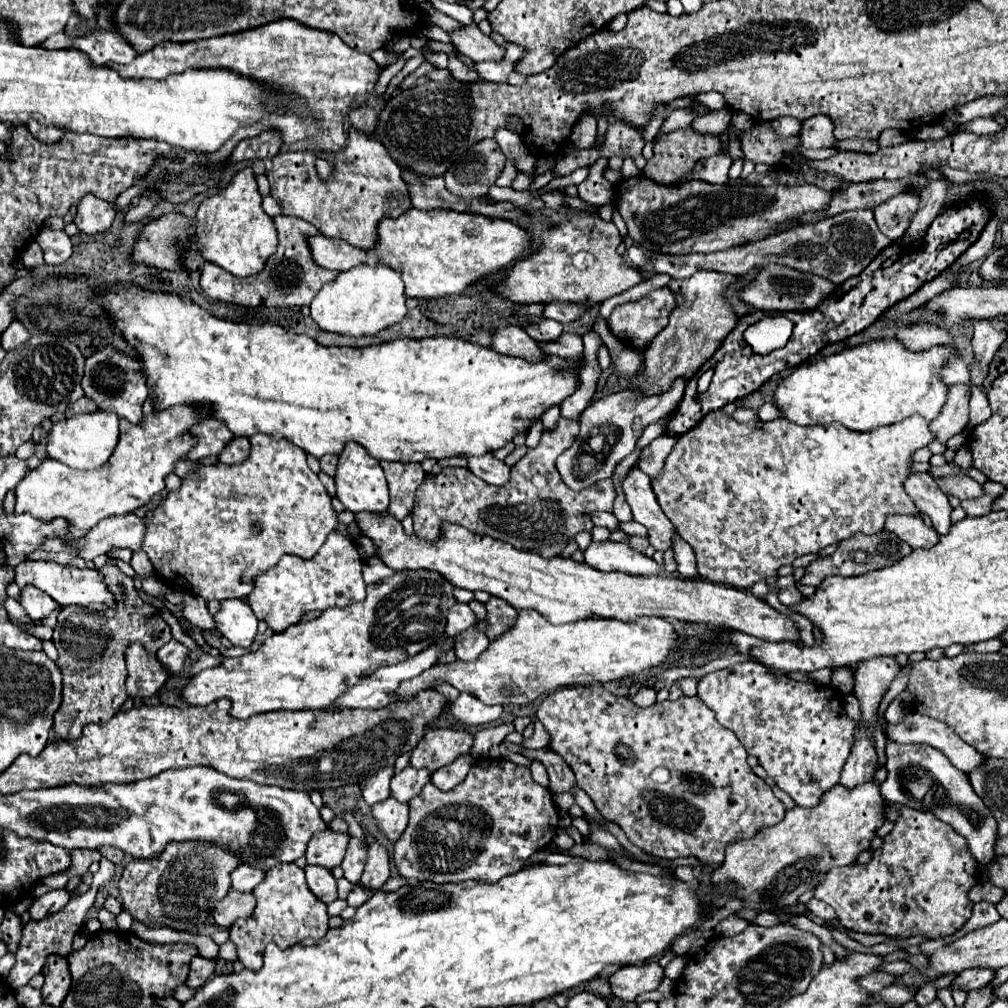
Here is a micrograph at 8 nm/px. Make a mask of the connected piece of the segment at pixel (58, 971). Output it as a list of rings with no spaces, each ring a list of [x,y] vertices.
[[[51,955],[45,961],[45,967],[41,973],[45,977],[45,985],[41,987],[43,1003],[59,1007],[63,1003],[65,995],[69,993],[69,987],[71,987],[71,973],[69,973],[67,959]]]

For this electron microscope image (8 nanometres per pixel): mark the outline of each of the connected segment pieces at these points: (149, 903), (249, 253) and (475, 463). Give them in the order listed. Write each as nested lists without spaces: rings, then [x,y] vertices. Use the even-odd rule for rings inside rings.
[[[171,841],[159,857],[133,859],[119,879],[125,911],[141,923],[169,925],[175,929],[183,927],[183,931],[203,927],[215,905],[231,889],[229,875],[241,863],[235,855],[237,853],[229,853],[207,841]],[[169,903],[175,905],[173,913],[165,911]]]
[[[251,169],[239,171],[225,191],[199,205],[195,237],[203,259],[223,267],[235,277],[249,277],[263,271],[267,259],[277,249],[277,231],[273,219],[261,207],[261,195]]]
[[[487,453],[483,457],[467,457],[469,461],[469,469],[483,481],[487,481],[489,485],[505,485],[509,481],[509,467],[495,459],[493,453]]]

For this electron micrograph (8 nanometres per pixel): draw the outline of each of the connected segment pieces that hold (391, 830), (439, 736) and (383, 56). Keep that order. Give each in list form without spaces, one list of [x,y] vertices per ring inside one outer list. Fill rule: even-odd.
[[[389,797],[389,799],[373,805],[373,817],[377,819],[377,825],[381,827],[385,837],[391,843],[395,843],[401,837],[403,829],[407,827],[409,805],[399,803],[395,797]]]
[[[427,729],[427,747],[417,745],[411,755],[411,767],[427,767],[435,771],[453,763],[461,755],[469,755],[473,735],[457,729]]]
[[[384,48],[372,52],[370,55],[379,65],[384,67],[397,62],[402,56],[402,54],[395,55],[393,53],[389,53],[388,51],[385,51]]]

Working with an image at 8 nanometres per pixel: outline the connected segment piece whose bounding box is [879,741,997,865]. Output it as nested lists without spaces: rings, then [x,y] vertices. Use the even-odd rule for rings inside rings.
[[[887,741],[887,779],[881,783],[879,793],[893,803],[903,803],[903,805],[911,805],[913,809],[921,809],[921,811],[931,811],[935,817],[939,817],[943,823],[949,823],[959,835],[963,835],[969,843],[971,853],[975,855],[977,861],[981,861],[983,865],[989,863],[995,857],[995,839],[997,839],[997,825],[995,825],[995,817],[991,817],[991,811],[983,805],[983,801],[979,799],[979,795],[971,789],[971,783],[967,781],[967,775],[959,769],[955,769],[951,765],[951,761],[937,749],[927,747],[927,745],[899,745],[893,741]]]

